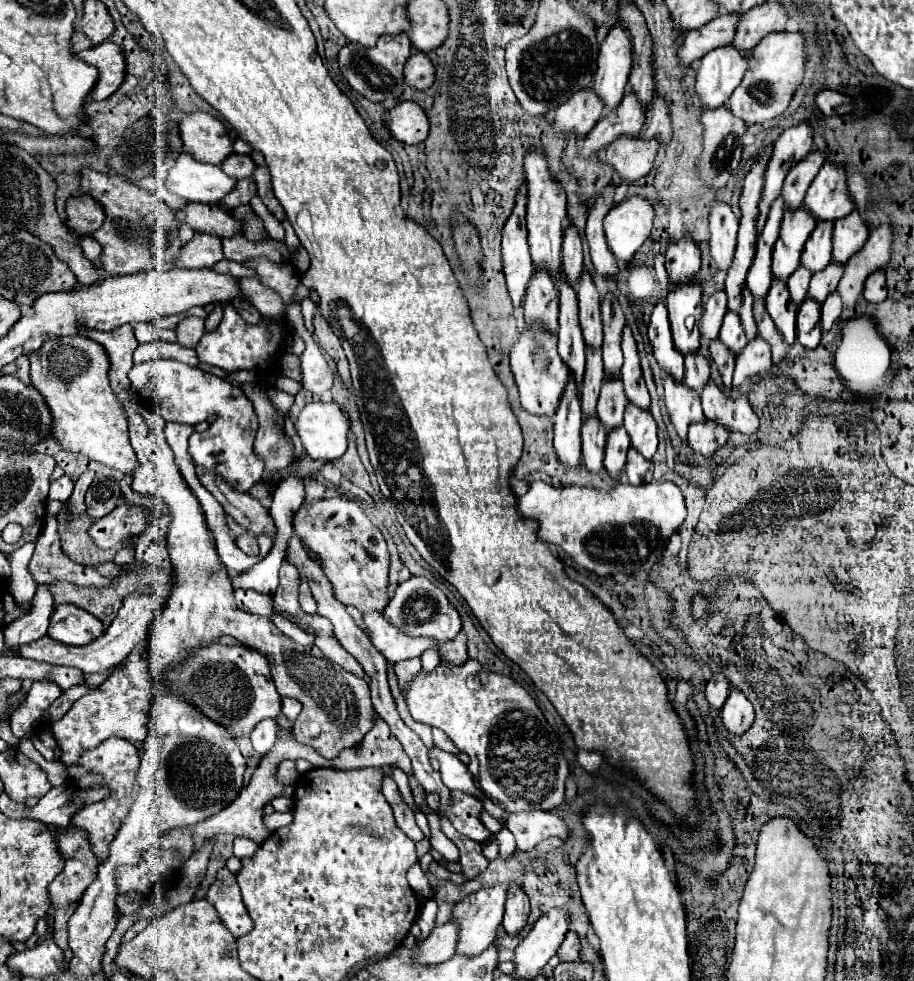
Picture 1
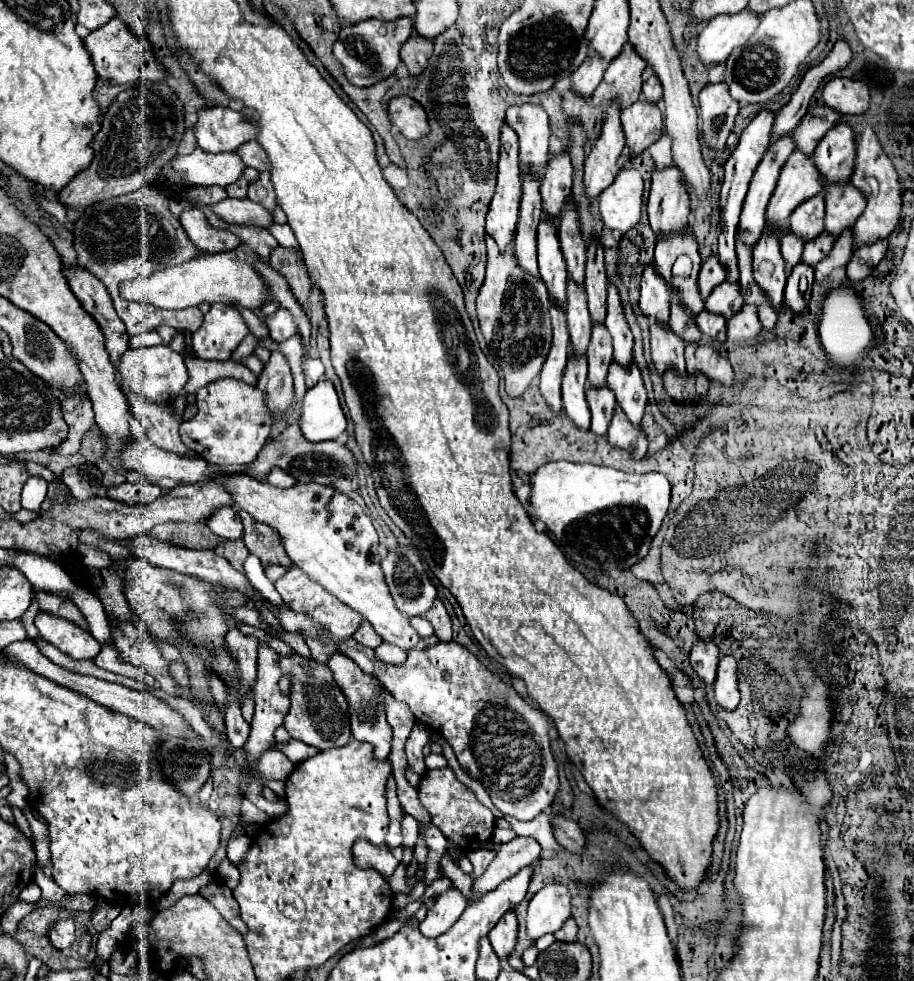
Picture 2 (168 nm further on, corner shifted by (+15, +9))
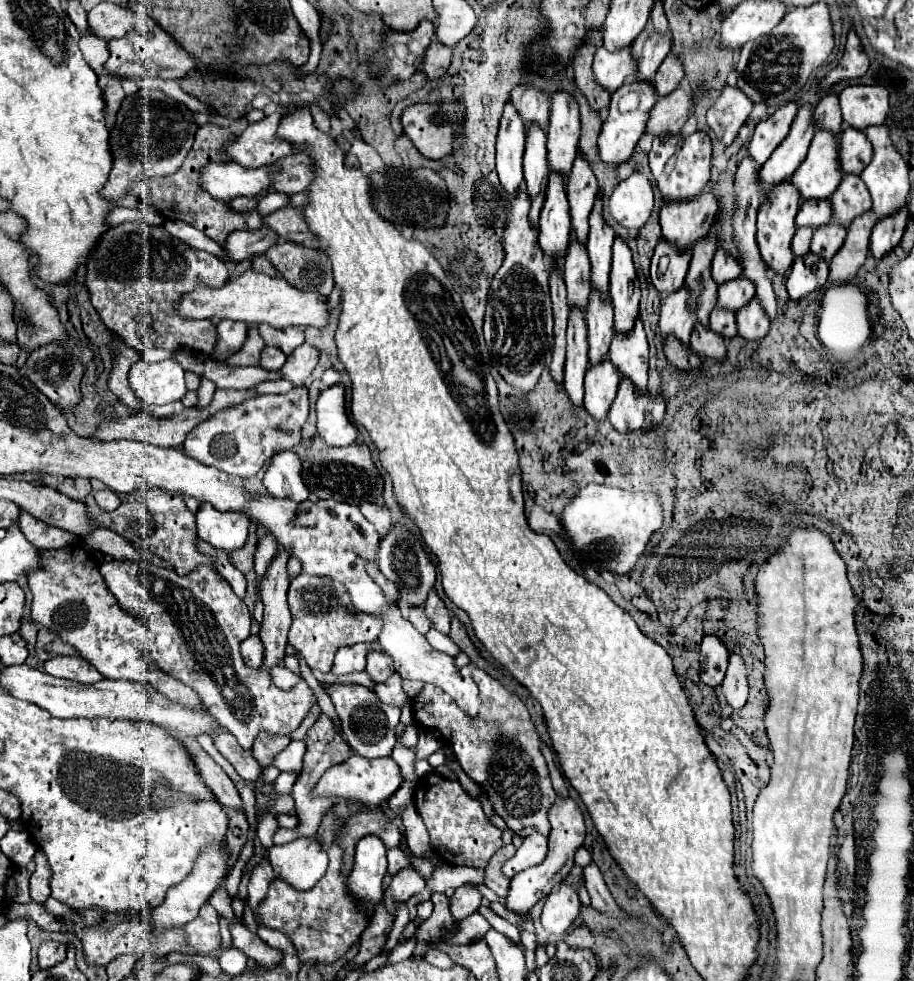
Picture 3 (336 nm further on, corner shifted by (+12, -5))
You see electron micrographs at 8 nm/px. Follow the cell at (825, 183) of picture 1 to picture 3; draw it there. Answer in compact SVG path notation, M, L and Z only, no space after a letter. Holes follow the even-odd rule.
M845 128L839 138L839 160L843 172L861 174L863 168L871 162L873 148L869 138L855 128Z

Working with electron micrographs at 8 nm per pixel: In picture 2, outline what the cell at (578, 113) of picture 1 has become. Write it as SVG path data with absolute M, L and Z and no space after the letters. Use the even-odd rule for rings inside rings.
M592 54L570 76L570 90L576 96L588 100L594 94L594 90L598 88L598 84L602 82L602 76L604 76L604 64L600 64L600 58L596 54Z

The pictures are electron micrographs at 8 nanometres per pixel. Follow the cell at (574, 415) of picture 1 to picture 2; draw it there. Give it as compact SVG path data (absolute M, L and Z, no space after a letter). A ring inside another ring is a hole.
M550 308L552 318L552 348L540 372L540 394L554 414L562 412L562 378L568 360L568 328L560 308Z

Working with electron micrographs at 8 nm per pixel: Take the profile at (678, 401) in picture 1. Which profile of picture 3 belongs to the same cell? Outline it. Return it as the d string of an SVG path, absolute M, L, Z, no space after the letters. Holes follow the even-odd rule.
M681 286L663 300L661 320L659 320L663 338L675 334L683 344L689 344L689 334L697 322L697 316L695 316L695 308L689 306L687 298L689 298L689 290L687 286Z

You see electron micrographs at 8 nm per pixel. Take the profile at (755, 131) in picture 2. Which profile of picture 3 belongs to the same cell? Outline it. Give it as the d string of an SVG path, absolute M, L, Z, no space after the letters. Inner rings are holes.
M789 102L781 106L773 116L757 124L755 134L749 142L749 156L753 156L757 166L763 166L763 162L771 156L771 152L785 140L797 110L799 106L795 102Z

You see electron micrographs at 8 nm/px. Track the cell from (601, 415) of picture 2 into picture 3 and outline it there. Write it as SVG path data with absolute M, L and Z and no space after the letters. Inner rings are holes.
M607 358L605 362L591 364L585 376L585 408L595 418L605 418L611 402L615 400L615 390L619 384L619 372Z

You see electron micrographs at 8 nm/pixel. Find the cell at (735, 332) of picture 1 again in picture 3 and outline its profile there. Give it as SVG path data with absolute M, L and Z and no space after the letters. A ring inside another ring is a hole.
M737 276L719 286L719 302L717 304L727 306L729 310L737 312L741 306L751 302L753 296L755 296L755 284L745 276Z

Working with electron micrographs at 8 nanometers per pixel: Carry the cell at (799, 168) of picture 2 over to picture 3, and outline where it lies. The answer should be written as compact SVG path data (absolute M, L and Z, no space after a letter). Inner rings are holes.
M817 130L807 158L791 176L791 182L801 194L801 200L829 198L839 186L843 172L839 166L839 138L829 130Z

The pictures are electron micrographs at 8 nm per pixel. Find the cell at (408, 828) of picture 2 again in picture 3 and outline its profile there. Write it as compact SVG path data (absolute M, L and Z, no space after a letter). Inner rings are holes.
M401 870L393 876L389 888L383 894L383 906L389 910L391 916L395 916L395 902L407 902L413 894L421 892L425 888L425 880L413 870Z

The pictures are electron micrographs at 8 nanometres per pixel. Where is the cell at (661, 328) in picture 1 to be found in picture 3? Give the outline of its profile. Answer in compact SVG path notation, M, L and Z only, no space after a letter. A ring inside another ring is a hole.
M661 240L651 258L651 280L659 292L679 290L685 284L685 274L689 270L691 250L679 250L671 242Z

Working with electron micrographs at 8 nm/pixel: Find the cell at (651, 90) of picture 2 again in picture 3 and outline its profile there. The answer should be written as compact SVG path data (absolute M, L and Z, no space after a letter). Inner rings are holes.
M671 52L671 54L663 60L663 64L659 66L659 70L657 70L657 74L655 74L655 80L653 80L659 96L671 94L671 92L681 84L683 76L685 76L685 70L683 70L683 64L679 64L679 62L681 62L681 60Z

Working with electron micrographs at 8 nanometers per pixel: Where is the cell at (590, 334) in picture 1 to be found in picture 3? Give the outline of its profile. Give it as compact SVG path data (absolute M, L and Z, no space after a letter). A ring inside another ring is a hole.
M579 152L571 174L567 176L567 198L571 206L571 224L573 224L573 234L579 238L579 242L587 242L587 232L589 232L589 214L593 210L595 194L597 194L597 178L587 162L587 158Z

